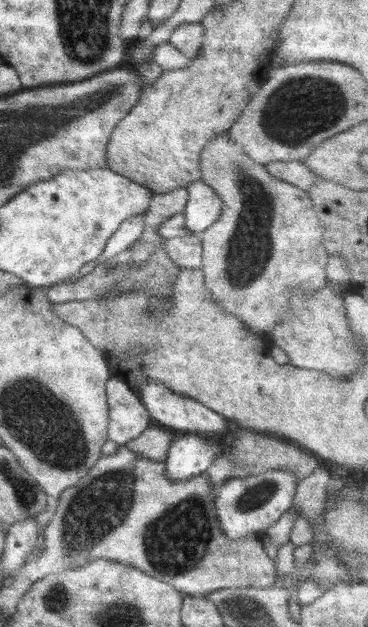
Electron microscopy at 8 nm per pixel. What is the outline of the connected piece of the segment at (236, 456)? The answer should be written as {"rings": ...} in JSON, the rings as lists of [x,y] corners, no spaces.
{"rings":[[[239,428],[241,431],[231,432],[235,436],[232,446],[225,448],[223,454],[213,460],[205,473],[215,486],[233,481],[233,479],[239,479],[239,477],[265,473],[269,469],[277,469],[277,471],[287,469],[287,472],[293,472],[295,478],[301,481],[307,478],[317,466],[318,459],[316,456],[293,443],[289,443],[289,441],[285,441],[285,439]]]}

